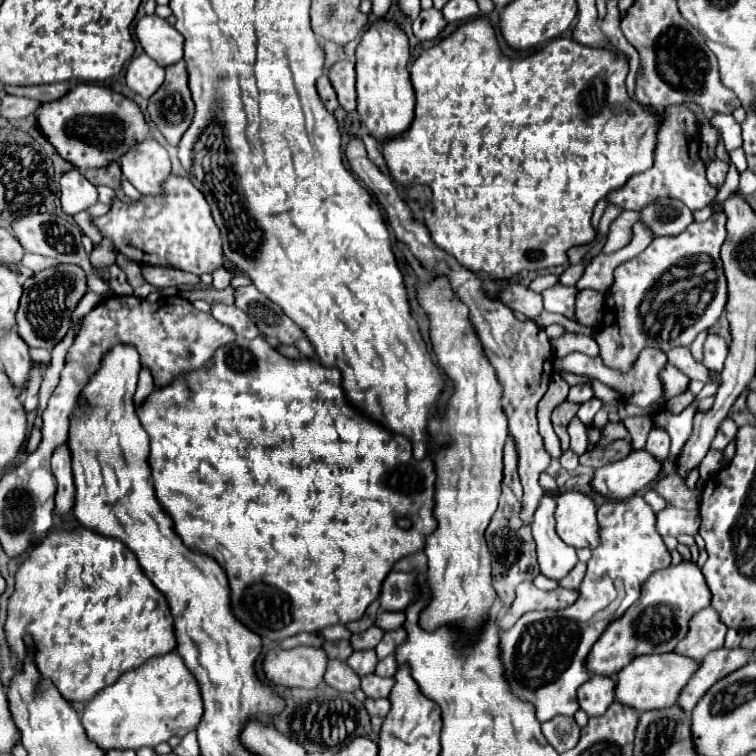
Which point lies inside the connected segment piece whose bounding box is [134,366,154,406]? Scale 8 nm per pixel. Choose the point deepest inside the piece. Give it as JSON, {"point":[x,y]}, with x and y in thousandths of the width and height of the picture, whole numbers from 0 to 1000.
{"point":[192,509]}

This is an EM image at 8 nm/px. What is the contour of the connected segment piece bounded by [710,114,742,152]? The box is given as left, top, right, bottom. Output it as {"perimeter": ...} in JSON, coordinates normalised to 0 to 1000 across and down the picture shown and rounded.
{"perimeter":[[[944,151],[939,156],[939,164],[944,169],[952,169],[955,175],[955,185],[963,201],[968,201],[971,196],[981,193],[981,180],[979,180],[979,167],[971,161],[971,156],[966,151]]]}

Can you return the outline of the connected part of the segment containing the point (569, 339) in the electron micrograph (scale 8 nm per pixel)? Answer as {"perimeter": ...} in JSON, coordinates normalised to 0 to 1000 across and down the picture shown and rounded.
{"perimeter":[[[749,439],[743,447],[730,450],[730,455],[733,455],[733,466],[735,466],[738,474],[746,474],[749,468],[757,468],[757,466],[770,466],[775,471],[791,471],[794,468],[788,450],[783,450],[772,442]]]}

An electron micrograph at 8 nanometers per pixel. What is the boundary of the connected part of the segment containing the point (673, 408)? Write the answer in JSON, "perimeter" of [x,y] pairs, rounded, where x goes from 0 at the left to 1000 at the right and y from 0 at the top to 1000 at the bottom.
{"perimeter":[[[907,516],[902,521],[888,526],[882,533],[882,541],[893,548],[898,548],[907,541],[918,529],[919,524],[913,516]]]}

